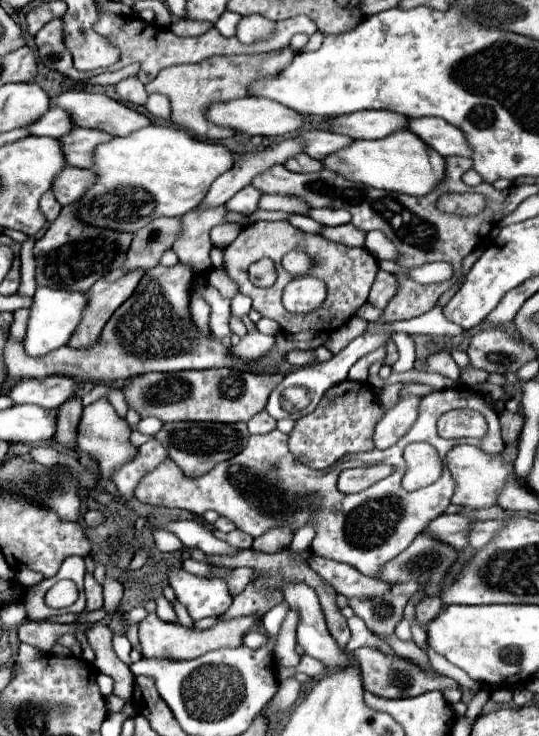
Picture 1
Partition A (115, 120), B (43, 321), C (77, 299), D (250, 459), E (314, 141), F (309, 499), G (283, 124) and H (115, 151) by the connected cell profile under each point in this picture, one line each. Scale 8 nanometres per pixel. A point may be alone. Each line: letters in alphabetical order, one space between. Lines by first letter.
A
B C
D F
E
G
H

